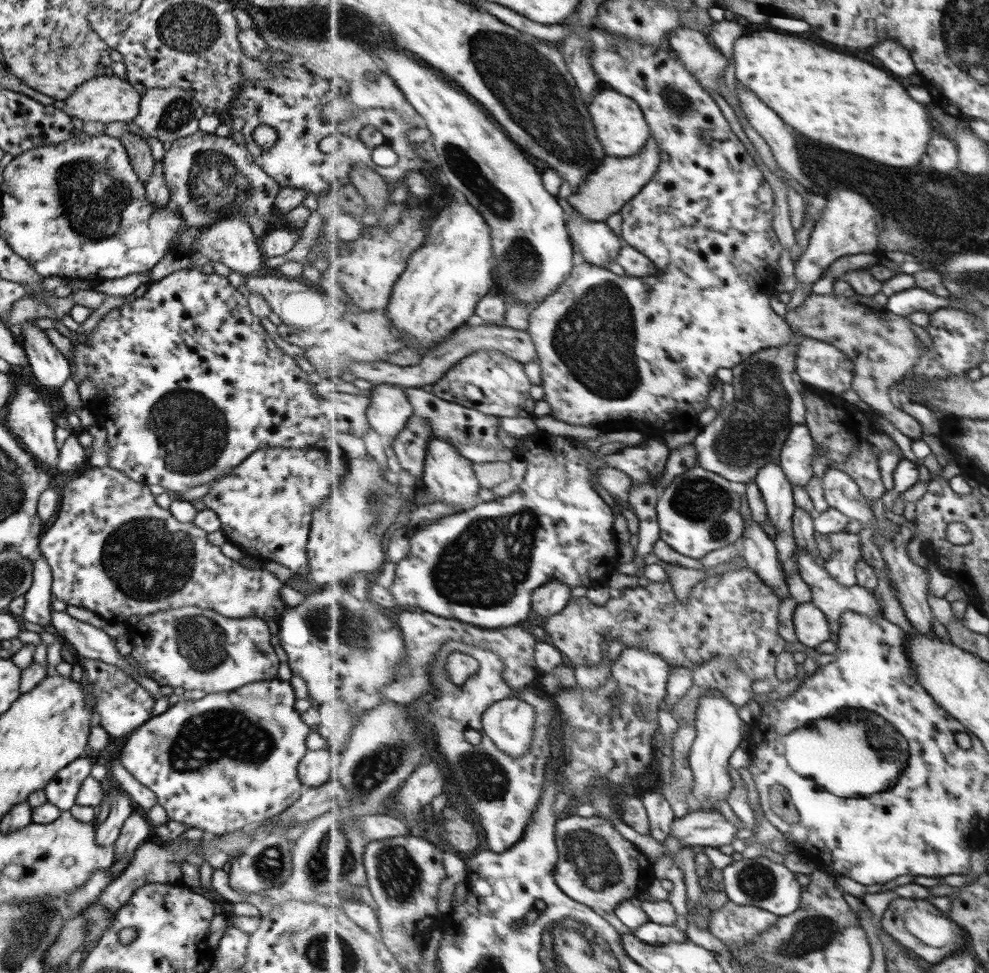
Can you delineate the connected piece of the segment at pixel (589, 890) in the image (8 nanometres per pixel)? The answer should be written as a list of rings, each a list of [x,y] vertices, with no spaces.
[[[573,815],[559,820],[556,844],[560,861],[556,867],[556,882],[571,899],[590,906],[621,933],[633,932],[618,916],[616,908],[621,902],[646,893],[656,877],[650,859],[625,838],[611,820],[593,816],[581,818]]]

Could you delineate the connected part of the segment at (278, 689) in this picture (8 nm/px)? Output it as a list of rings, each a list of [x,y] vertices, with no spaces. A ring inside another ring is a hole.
[[[279,678],[267,681],[257,681],[244,684],[236,690],[221,692],[221,694],[206,694],[197,700],[179,700],[177,703],[167,707],[164,712],[149,717],[141,726],[137,727],[131,734],[126,736],[126,742],[120,752],[120,765],[143,786],[146,786],[156,796],[167,819],[183,823],[186,827],[196,828],[205,834],[205,837],[214,836],[224,838],[227,835],[235,835],[249,826],[259,825],[265,820],[281,815],[285,808],[291,806],[299,798],[304,787],[297,776],[297,765],[307,750],[305,744],[306,736],[316,726],[312,718],[305,717],[293,708],[294,690],[288,681]]]

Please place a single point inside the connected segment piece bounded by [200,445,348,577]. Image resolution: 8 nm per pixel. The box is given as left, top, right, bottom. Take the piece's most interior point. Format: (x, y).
(264, 506)

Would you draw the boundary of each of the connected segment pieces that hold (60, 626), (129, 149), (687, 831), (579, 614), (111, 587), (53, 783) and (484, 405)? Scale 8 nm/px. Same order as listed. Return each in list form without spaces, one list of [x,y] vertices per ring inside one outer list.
[[[51,610],[50,625],[59,634],[61,642],[69,644],[77,657],[100,660],[120,668],[127,676],[133,672],[130,665],[135,664],[119,654],[115,641],[102,629],[86,624],[68,616],[65,611]]]
[[[130,132],[121,134],[118,140],[126,150],[133,172],[144,184],[152,175],[152,168],[154,167],[153,156],[151,156],[146,140]]]
[[[717,810],[699,811],[687,814],[683,818],[676,818],[673,822],[672,837],[678,839],[682,847],[712,847],[718,849],[720,846],[736,845],[736,834],[740,829],[735,828],[727,818]]]
[[[751,568],[711,575],[700,580],[692,589],[688,601],[683,603],[672,586],[672,578],[665,583],[650,581],[646,587],[626,590],[625,594],[614,594],[610,604],[599,606],[587,595],[571,599],[559,614],[543,617],[546,637],[550,637],[562,658],[574,666],[596,667],[602,662],[603,642],[609,644],[620,638],[626,648],[646,648],[662,656],[671,669],[676,666],[695,668],[713,660],[720,654],[736,662],[755,680],[779,682],[776,673],[778,657],[787,649],[787,641],[780,635],[780,600],[771,587]]]
[[[93,467],[87,470],[81,476],[73,478],[71,482],[65,484],[61,492],[60,503],[57,503],[57,515],[55,521],[51,526],[40,534],[38,549],[46,563],[50,567],[51,584],[50,593],[53,599],[59,599],[65,602],[66,605],[76,606],[90,610],[99,616],[106,623],[123,623],[129,616],[145,617],[153,614],[158,610],[167,610],[168,608],[181,608],[182,606],[196,606],[197,608],[205,610],[213,610],[217,614],[226,618],[248,618],[256,617],[262,618],[264,621],[277,621],[278,616],[288,608],[288,606],[279,599],[278,590],[283,583],[279,581],[274,575],[265,571],[264,568],[249,568],[239,565],[238,561],[227,558],[221,554],[220,546],[211,545],[205,539],[205,531],[199,529],[189,522],[177,522],[171,516],[171,513],[166,508],[159,508],[155,504],[154,496],[151,495],[147,487],[125,478],[121,472],[111,468],[97,468]]]
[[[79,757],[58,770],[43,788],[46,802],[61,811],[71,808],[82,780],[89,776],[91,766],[88,757]]]
[[[481,350],[459,361],[433,385],[432,393],[460,406],[479,410],[495,417],[526,417],[533,419],[535,400],[531,398],[531,380],[523,363],[499,351]]]

